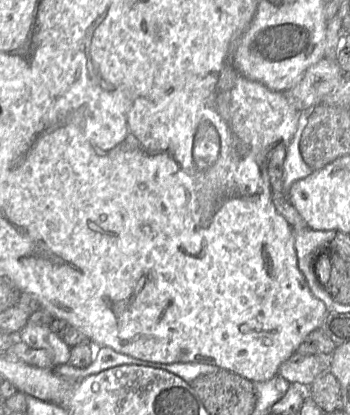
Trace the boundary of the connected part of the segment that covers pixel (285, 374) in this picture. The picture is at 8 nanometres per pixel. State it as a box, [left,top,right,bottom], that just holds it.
[278,352,330,388]

